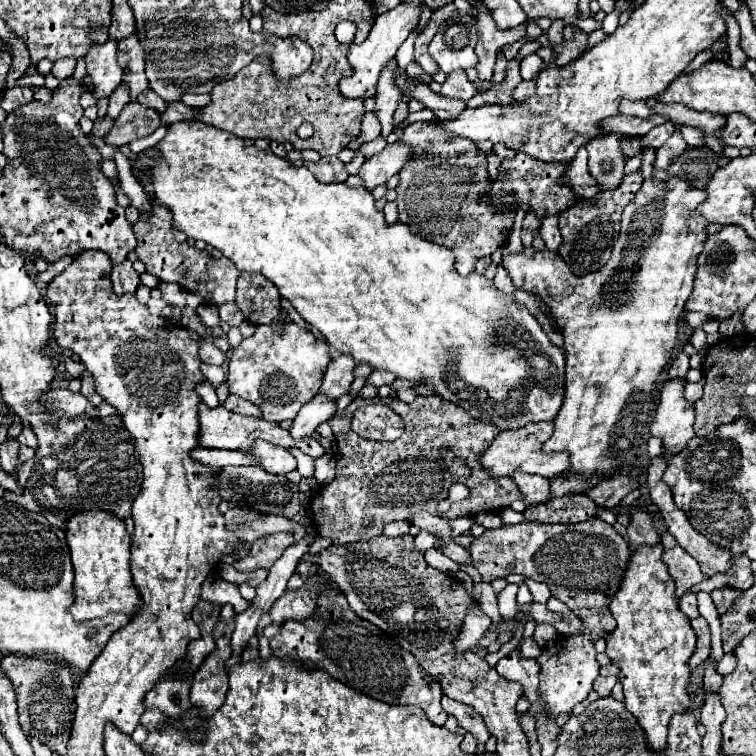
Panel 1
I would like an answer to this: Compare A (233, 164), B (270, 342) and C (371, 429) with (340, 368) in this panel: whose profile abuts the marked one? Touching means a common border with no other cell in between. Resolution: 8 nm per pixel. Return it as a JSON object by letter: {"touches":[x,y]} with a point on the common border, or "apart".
{"A":{"touches":[348,357]},"B":{"touches":[324,372]},"C":"apart"}

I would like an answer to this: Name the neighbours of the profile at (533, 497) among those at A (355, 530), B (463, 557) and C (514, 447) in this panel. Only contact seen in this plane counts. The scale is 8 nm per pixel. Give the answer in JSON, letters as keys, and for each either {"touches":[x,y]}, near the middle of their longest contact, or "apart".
{"A":{"touches":[517,487]},"B":"apart","C":{"touches":[531,473]}}

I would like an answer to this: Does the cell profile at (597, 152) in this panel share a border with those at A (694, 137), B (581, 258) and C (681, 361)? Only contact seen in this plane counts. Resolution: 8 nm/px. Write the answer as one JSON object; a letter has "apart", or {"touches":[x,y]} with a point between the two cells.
{"A":"apart","B":{"touches":[614,188]},"C":"apart"}

